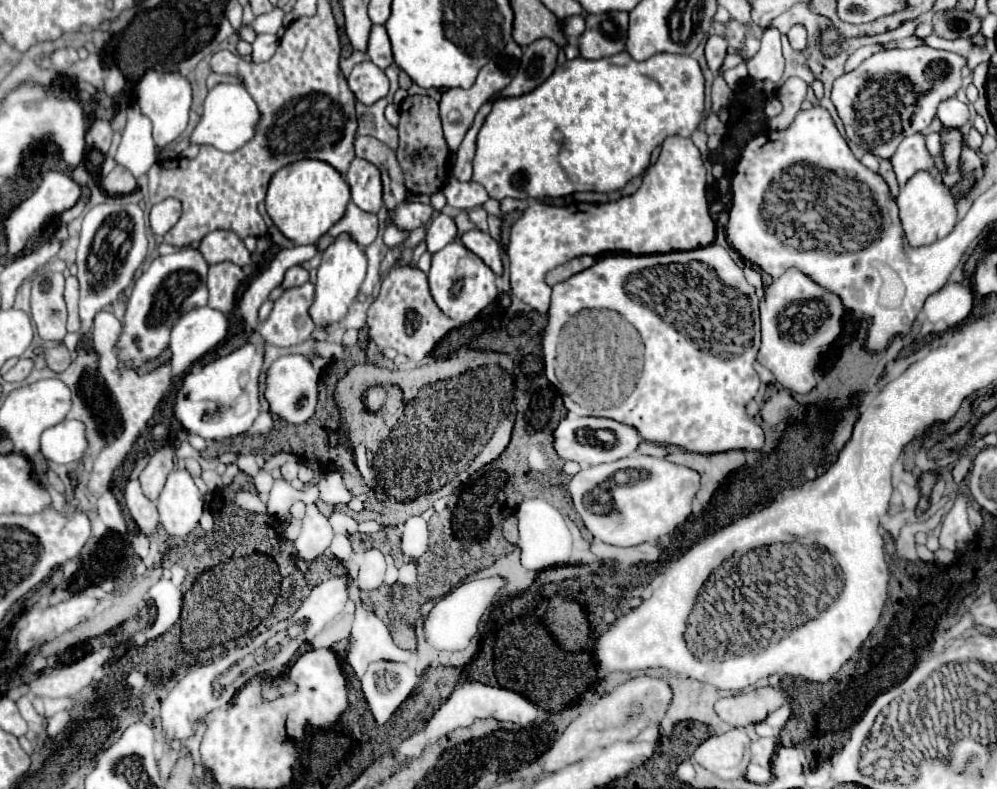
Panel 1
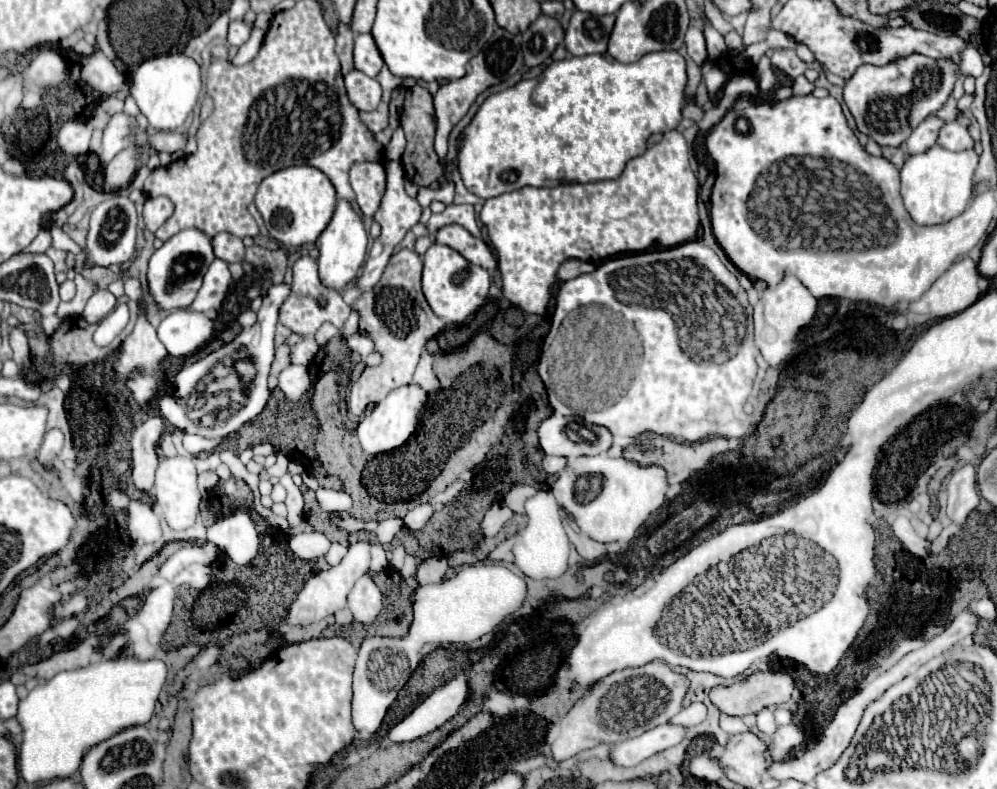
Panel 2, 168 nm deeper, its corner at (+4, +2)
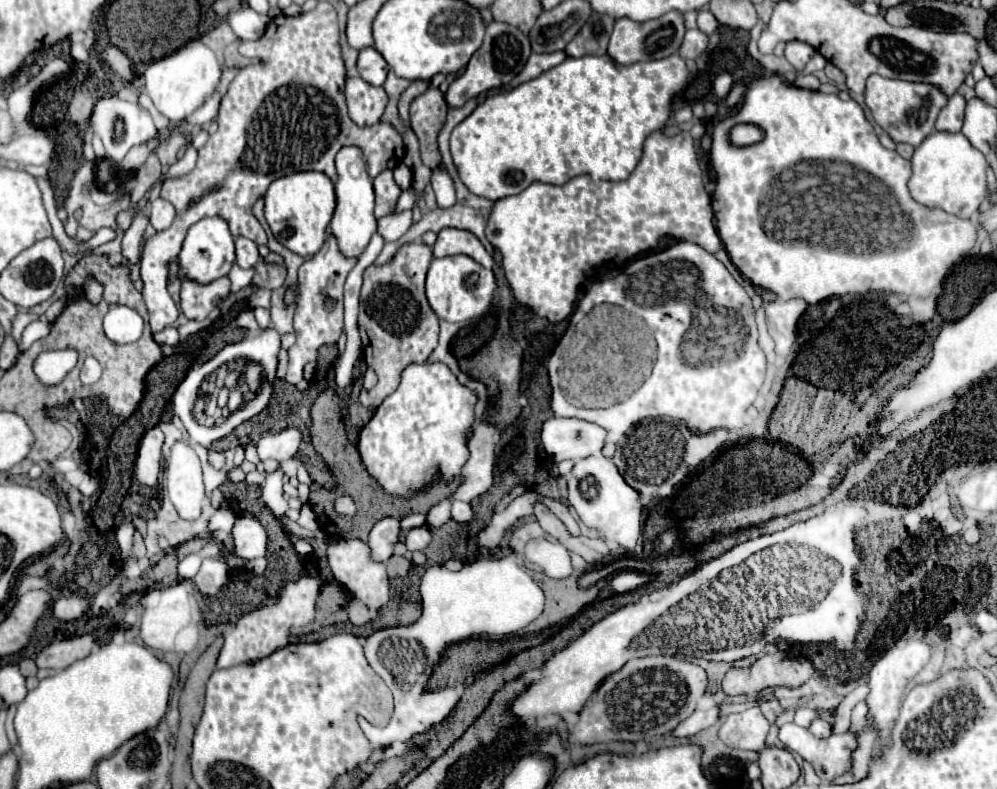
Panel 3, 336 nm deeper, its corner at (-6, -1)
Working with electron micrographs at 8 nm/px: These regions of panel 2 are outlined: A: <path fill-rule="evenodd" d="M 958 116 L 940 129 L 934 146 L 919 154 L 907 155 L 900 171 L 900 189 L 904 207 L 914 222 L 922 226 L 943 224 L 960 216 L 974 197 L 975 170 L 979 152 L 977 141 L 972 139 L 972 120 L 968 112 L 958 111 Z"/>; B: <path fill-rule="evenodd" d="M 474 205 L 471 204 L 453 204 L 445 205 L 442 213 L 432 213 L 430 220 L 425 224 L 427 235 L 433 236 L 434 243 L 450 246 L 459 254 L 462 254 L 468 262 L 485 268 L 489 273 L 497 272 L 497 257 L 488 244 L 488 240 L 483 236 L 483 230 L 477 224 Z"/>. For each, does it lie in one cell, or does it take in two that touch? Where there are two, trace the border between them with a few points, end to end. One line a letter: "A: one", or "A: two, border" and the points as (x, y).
A: two, border (936, 143), (950, 150), (975, 148)
B: two, border (435, 232), (442, 225), (458, 223), (476, 237), (482, 236)

